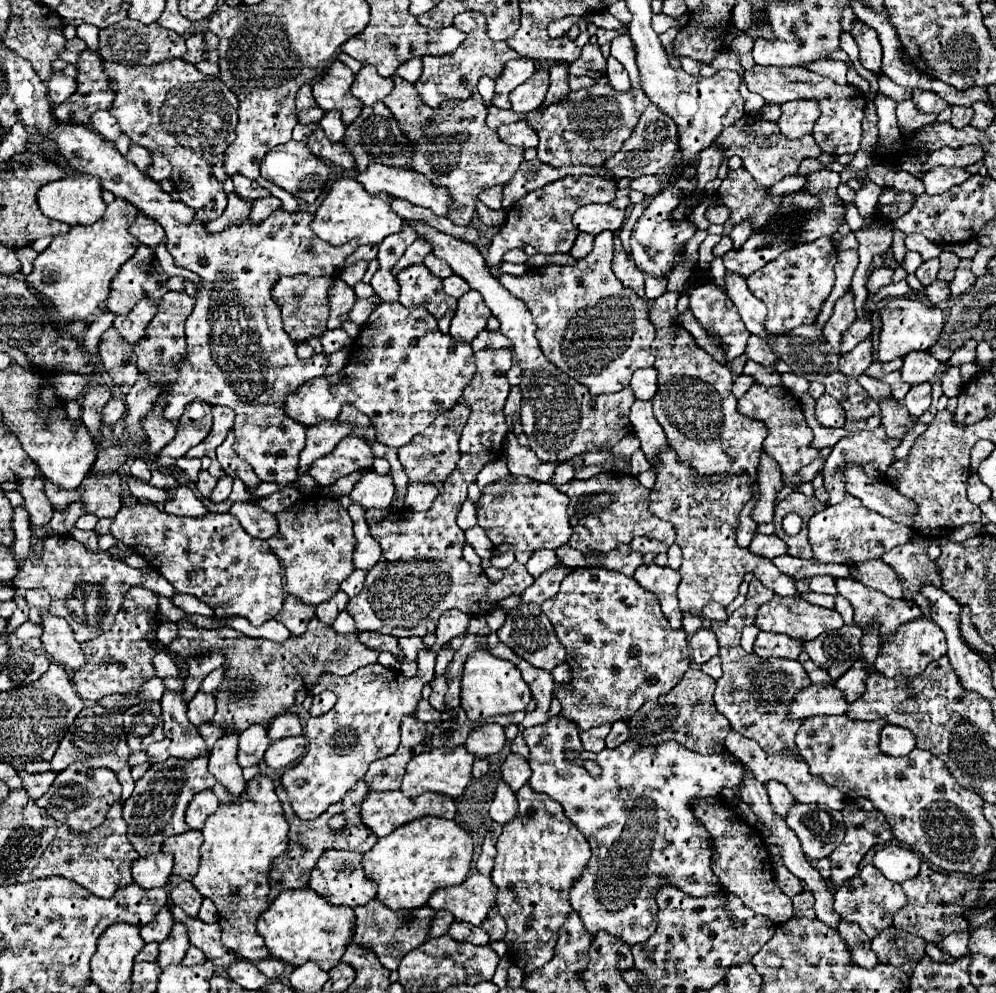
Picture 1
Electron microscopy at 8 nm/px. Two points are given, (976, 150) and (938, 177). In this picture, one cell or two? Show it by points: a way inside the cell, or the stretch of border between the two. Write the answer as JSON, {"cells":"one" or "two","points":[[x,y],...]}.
{"cells":"two","points":[[925,172],[928,172],[930,169],[933,169],[937,166],[944,166],[949,168],[964,168]]}

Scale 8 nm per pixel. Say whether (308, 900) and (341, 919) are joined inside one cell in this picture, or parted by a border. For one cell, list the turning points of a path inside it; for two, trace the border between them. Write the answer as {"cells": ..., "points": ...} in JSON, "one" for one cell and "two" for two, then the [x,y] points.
{"cells":"one","points":[[325,912]]}

